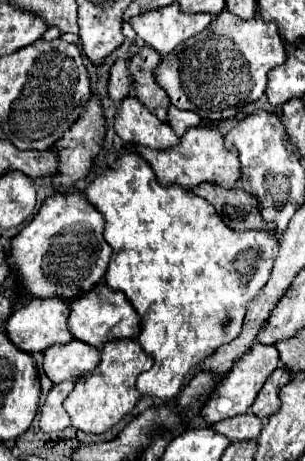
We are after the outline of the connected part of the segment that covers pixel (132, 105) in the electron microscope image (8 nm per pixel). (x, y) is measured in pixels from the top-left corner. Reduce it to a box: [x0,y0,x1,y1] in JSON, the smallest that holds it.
[114,95,178,149]

